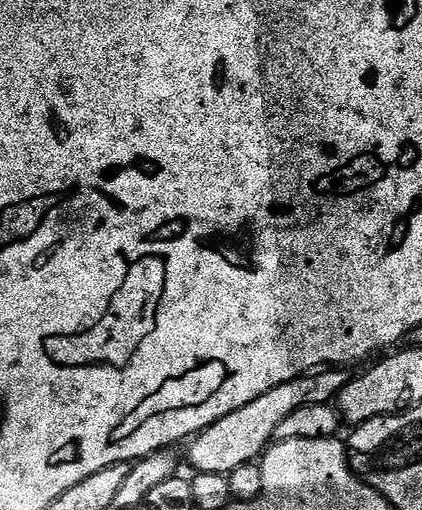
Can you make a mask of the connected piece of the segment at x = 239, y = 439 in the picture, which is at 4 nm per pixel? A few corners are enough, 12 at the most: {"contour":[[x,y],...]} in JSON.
{"contour":[[348,371],[277,384],[195,435],[192,471],[231,474],[272,445],[297,408],[331,404]]}

